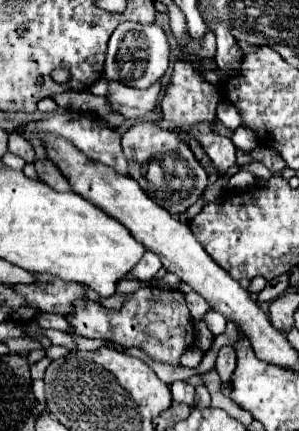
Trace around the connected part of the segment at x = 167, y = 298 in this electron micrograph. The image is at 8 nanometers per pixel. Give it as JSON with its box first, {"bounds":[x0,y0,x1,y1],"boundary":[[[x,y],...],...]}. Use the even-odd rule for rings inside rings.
{"bounds":[66,285,194,365],"boundary":[[[142,285],[134,291],[120,311],[106,309],[90,299],[76,299],[74,311],[66,315],[74,335],[86,339],[108,339],[124,347],[138,347],[150,357],[168,365],[178,365],[182,353],[194,343],[194,327],[190,311],[180,289],[164,289],[156,285]]]}

